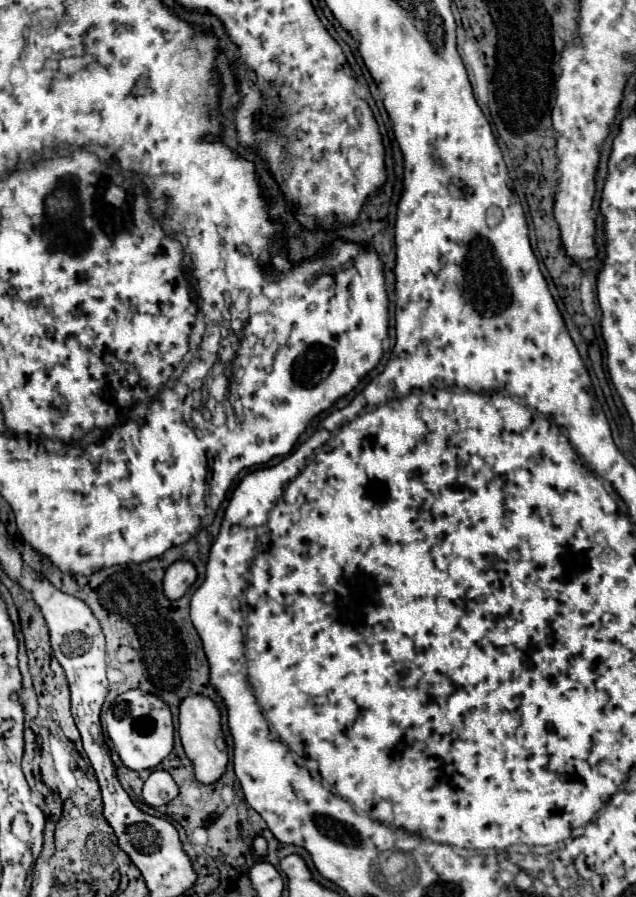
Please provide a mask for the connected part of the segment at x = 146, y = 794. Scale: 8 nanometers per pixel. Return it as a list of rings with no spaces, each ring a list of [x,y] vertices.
[[[155,770],[149,774],[143,786],[143,798],[149,806],[165,806],[179,794],[179,786],[165,770]]]

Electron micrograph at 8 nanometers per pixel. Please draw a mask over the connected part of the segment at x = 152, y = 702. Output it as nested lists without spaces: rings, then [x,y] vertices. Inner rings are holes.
[[[127,690],[115,698],[111,708],[105,714],[105,726],[109,738],[115,744],[115,750],[125,766],[131,770],[155,768],[163,758],[173,750],[173,718],[169,706],[143,690]]]

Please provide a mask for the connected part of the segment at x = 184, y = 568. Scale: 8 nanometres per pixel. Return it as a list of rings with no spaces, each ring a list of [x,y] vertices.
[[[179,560],[175,564],[171,564],[165,572],[165,580],[163,580],[163,590],[165,590],[165,596],[169,600],[177,600],[181,598],[189,586],[197,580],[197,570],[191,562],[187,560]]]

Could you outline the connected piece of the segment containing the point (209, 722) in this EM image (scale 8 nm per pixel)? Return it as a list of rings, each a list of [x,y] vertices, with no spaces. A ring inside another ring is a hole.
[[[203,694],[185,696],[179,708],[181,708],[179,736],[181,736],[181,742],[183,742],[187,756],[191,758],[191,762],[195,766],[195,778],[203,784],[213,784],[223,776],[225,766],[229,762],[227,746],[225,746],[223,734],[221,734],[221,712],[219,712],[217,704]]]

